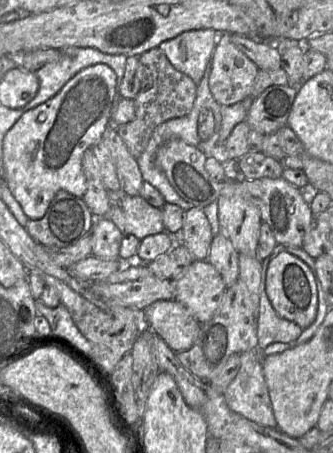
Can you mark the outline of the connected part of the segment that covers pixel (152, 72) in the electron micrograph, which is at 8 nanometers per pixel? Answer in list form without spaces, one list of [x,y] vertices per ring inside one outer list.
[[[159,47],[139,55],[138,59],[137,77],[140,89],[133,99],[135,118],[116,128],[118,135],[135,159],[143,153],[152,133],[160,124],[189,114],[197,94],[197,84],[184,73],[176,70]]]

